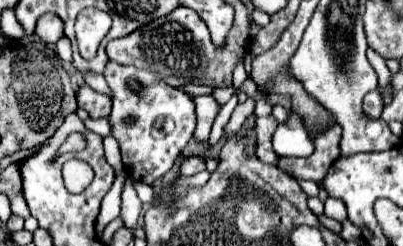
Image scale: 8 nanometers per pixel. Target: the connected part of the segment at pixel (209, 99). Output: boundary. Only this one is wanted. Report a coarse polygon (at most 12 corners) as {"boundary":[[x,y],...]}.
{"boundary":[[197,96],[197,140],[207,140],[219,102]]}

